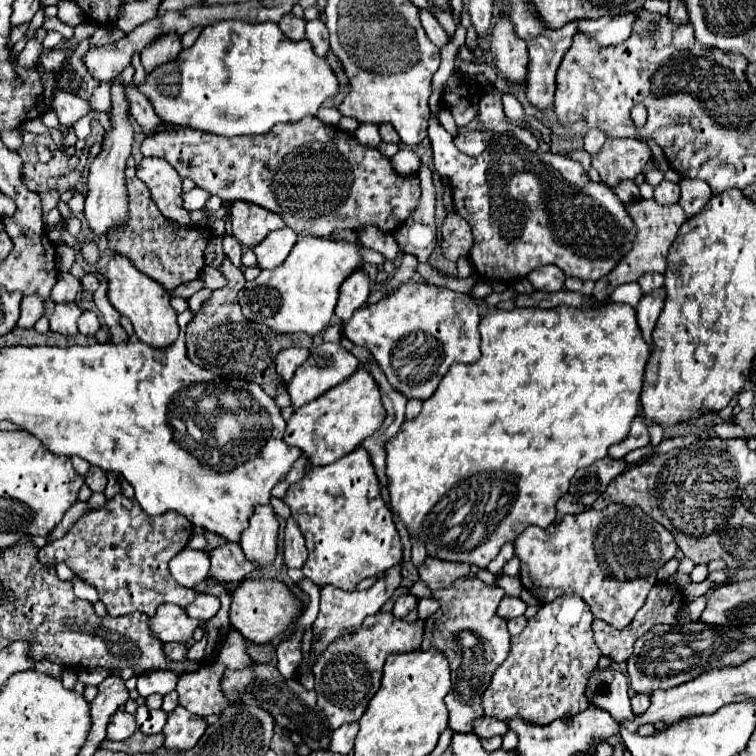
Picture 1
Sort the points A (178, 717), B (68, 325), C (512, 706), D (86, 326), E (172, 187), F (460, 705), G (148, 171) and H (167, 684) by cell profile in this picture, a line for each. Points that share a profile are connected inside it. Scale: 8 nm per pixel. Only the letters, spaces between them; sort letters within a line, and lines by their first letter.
A
B
C
D
E G
F
H

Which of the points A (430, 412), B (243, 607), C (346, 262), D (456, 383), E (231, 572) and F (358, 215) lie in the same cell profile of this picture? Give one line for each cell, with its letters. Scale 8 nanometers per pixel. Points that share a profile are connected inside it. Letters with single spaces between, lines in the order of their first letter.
A D
B
C
E
F

